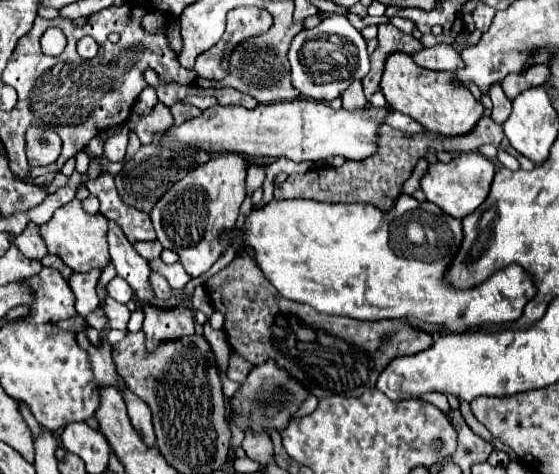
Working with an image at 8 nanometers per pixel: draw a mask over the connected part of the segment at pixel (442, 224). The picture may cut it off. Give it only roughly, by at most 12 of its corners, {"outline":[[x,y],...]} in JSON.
{"outline":[[272,200],[242,246],[288,300],[440,334],[516,322],[518,264],[444,280],[462,222]]}

